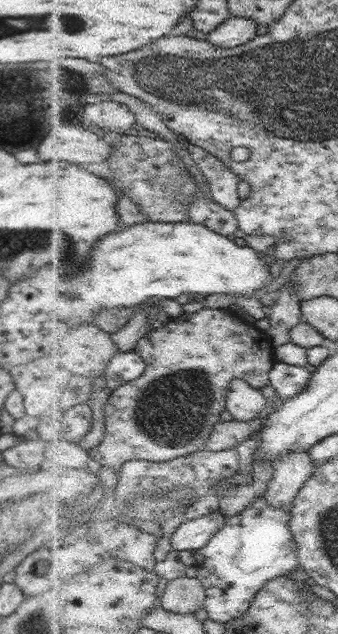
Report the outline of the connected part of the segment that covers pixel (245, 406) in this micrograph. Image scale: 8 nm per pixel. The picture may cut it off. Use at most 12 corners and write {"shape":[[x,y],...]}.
{"shape":[[233,383],[227,409],[234,419],[260,417],[269,403],[263,389]]}

